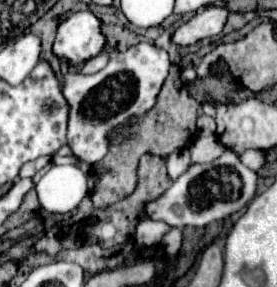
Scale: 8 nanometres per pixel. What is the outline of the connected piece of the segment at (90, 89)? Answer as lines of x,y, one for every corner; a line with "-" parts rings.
140,42
128,50
112,54
106,68
90,76
84,76
74,68
64,66
64,96
70,104
68,146
72,148
72,152
88,164
104,158
110,146
108,132
132,116
146,114
154,106
156,96
168,76
168,70
168,52
150,42

